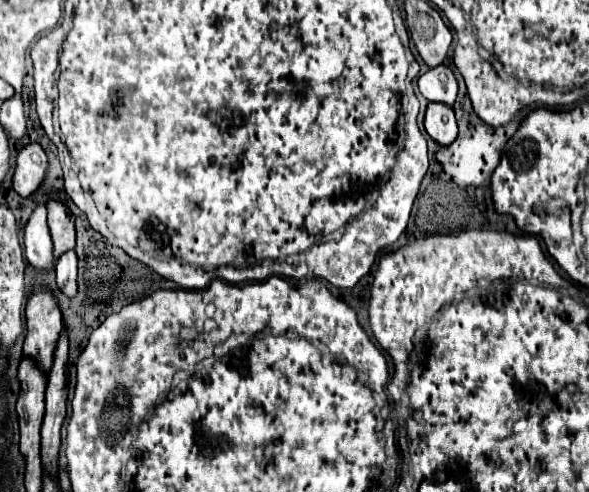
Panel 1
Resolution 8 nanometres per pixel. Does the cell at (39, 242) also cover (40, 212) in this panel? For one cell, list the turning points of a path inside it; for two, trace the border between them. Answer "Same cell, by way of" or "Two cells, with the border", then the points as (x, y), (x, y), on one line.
Same cell, by way of (37, 227)

